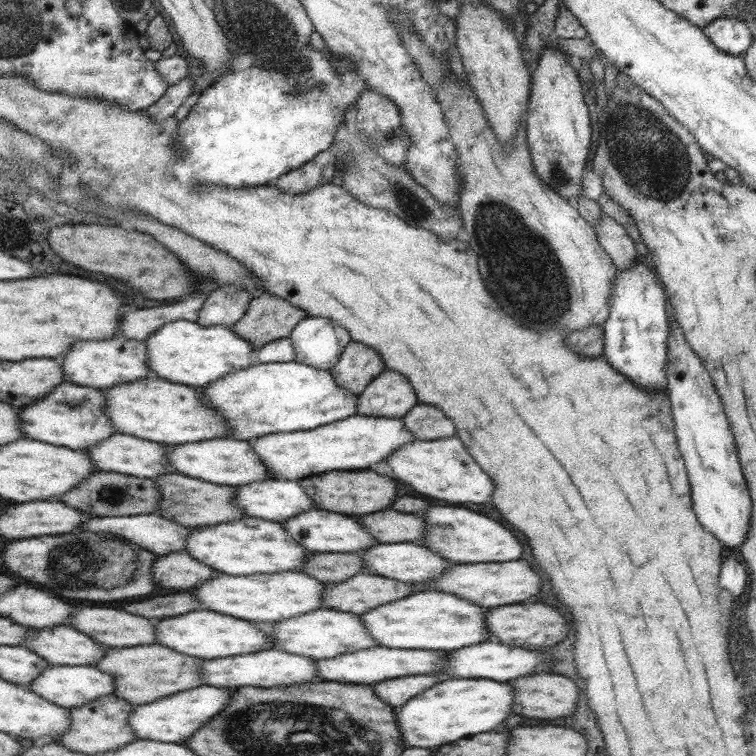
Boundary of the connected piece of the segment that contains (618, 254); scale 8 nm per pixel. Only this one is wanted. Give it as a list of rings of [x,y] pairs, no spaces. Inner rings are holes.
[[[600,211],[599,222],[593,228],[597,234],[598,244],[609,254],[619,272],[631,269],[636,264],[639,255],[621,224],[617,224],[613,218]]]

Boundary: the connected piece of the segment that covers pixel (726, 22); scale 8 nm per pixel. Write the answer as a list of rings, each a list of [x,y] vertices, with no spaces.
[[[722,18],[707,24],[702,32],[710,42],[731,56],[741,56],[749,50],[753,34],[749,26],[737,18]]]

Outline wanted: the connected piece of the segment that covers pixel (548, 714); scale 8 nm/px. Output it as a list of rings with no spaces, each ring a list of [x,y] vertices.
[[[539,671],[531,675],[523,675],[509,682],[515,690],[515,700],[511,713],[528,719],[551,720],[551,718],[571,717],[575,713],[578,700],[576,686],[565,678],[552,672]]]

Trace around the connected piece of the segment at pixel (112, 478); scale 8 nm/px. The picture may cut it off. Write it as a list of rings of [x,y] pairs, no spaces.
[[[97,470],[95,474],[87,476],[85,481],[79,483],[79,486],[75,486],[67,491],[67,494],[63,494],[58,501],[93,514],[93,517],[129,516],[155,512],[159,497],[161,497],[159,490],[151,479]]]

